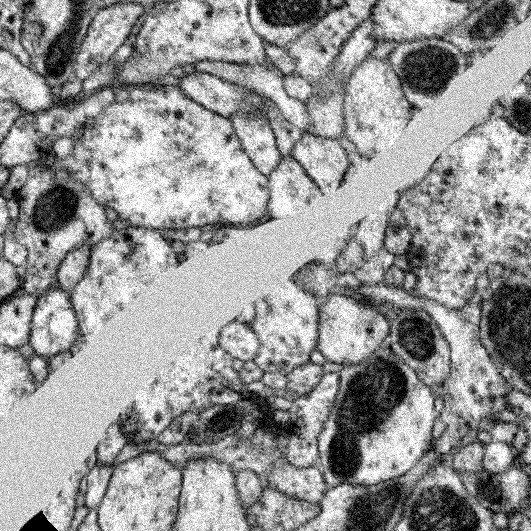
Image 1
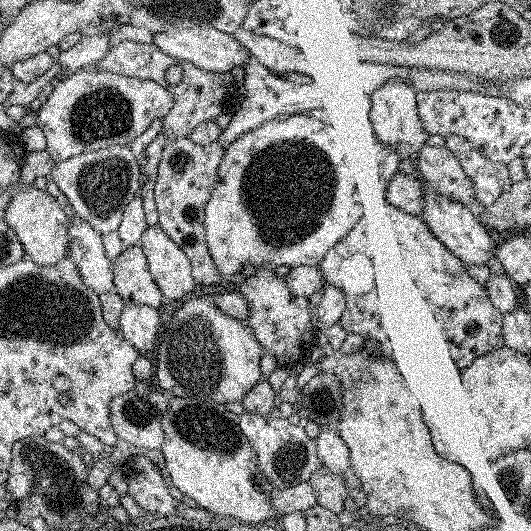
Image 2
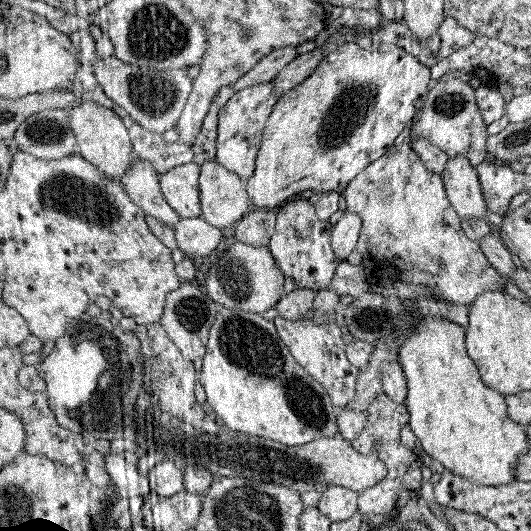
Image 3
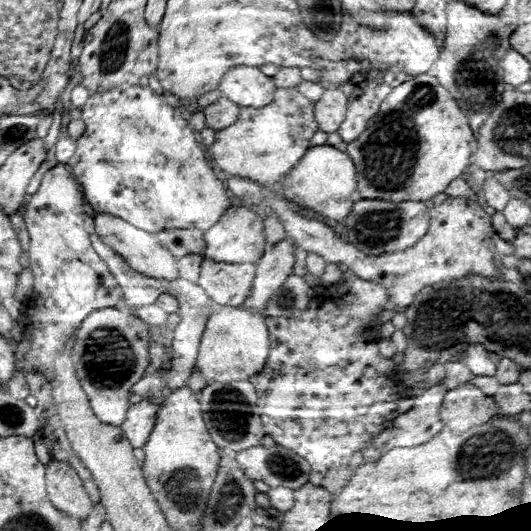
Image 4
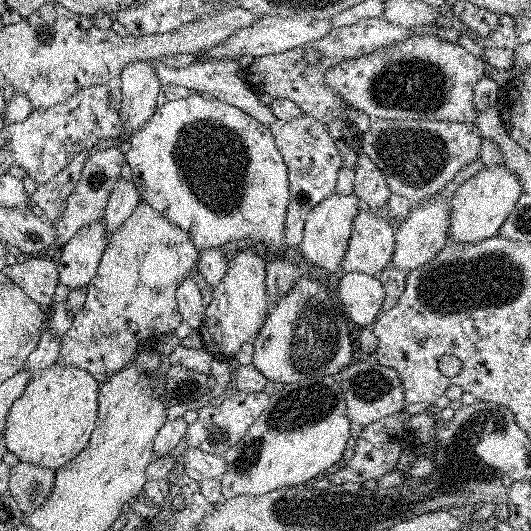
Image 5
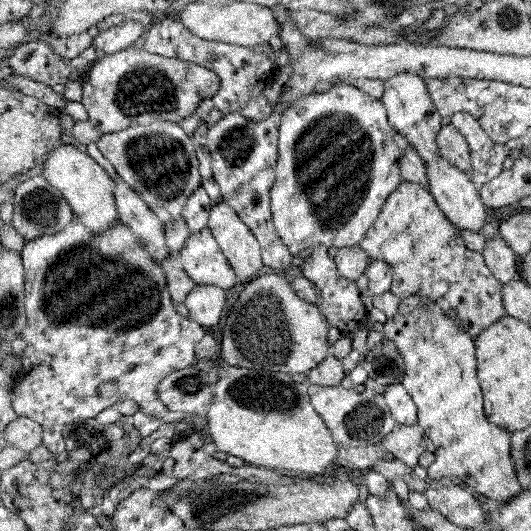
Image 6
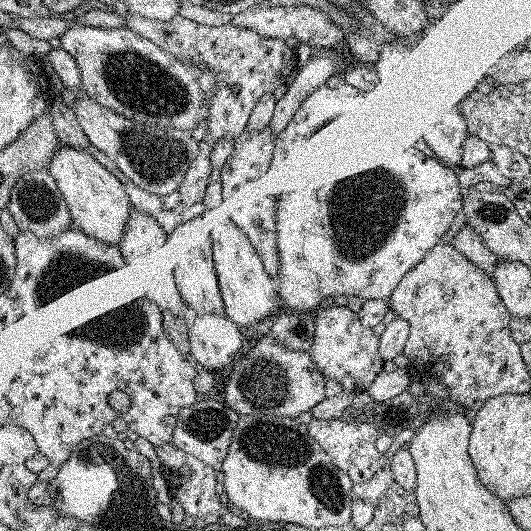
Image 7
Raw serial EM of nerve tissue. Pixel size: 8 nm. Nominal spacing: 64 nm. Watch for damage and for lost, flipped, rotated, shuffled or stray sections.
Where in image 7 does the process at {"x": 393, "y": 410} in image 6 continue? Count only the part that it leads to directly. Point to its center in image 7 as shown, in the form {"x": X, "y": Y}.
{"x": 405, "y": 469}

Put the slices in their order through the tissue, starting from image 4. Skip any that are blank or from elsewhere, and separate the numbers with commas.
4, 1, 3, 7, 5, 2, 6

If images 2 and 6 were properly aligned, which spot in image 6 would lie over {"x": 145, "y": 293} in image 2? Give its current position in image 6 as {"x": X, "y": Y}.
{"x": 217, "y": 276}

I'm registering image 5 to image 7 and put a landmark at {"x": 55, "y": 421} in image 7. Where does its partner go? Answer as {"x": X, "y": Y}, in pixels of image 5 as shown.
{"x": 518, "y": 388}

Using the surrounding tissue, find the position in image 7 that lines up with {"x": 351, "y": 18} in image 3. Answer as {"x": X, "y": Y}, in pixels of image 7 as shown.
{"x": 317, "y": 58}

